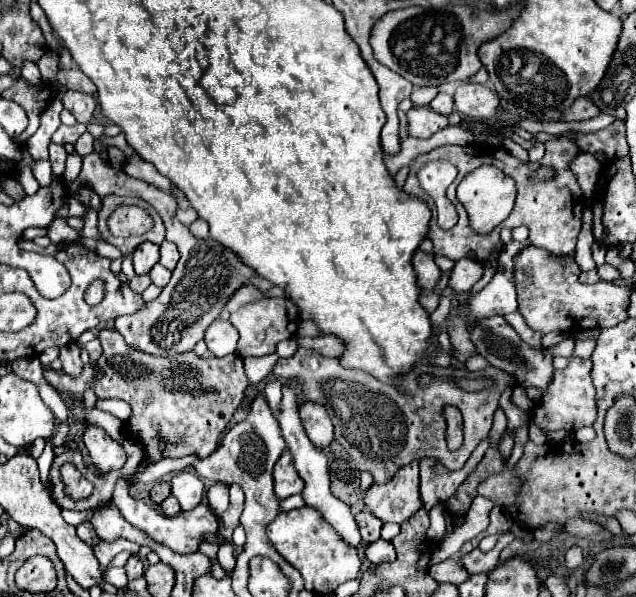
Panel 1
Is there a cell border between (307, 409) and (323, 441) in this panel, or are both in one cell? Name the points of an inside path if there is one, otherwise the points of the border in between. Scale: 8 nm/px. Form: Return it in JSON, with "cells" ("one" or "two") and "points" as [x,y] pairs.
{"cells":"one","points":[[324,422]]}

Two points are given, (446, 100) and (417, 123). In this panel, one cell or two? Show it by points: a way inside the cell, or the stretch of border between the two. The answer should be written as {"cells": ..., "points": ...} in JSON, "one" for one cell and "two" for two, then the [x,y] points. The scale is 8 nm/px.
{"cells":"two","points":[[429,106],[435,112],[447,116]]}

